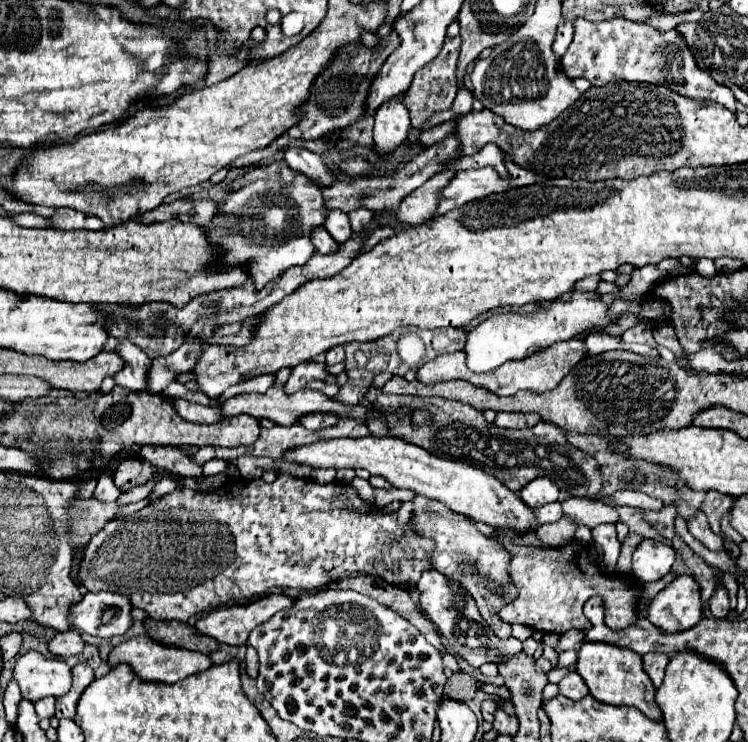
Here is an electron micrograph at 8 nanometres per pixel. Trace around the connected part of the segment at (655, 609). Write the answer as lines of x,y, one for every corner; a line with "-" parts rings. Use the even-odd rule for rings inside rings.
679,576
667,584
649,606
649,622
665,634
689,630
703,618
699,586
691,576

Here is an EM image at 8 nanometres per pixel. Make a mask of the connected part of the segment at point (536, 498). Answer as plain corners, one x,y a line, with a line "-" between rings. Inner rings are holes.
537,478
519,490
519,498
529,508
539,508
549,502
555,502
557,496
559,496
559,490
553,482
549,482
549,478

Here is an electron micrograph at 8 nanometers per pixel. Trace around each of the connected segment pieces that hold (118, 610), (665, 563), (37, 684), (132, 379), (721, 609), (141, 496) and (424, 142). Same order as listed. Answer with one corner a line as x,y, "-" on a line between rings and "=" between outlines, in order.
87,592
85,598
71,608
69,620
83,632
99,638
121,636
133,626
133,604
127,594
119,592
=
643,540
633,552
633,572
641,582
653,582
671,572
675,550
655,540
=
35,650
23,654
13,670
21,694
29,702
45,696
63,696
71,686
71,668
59,658
47,658
=
123,342
117,350
121,354
121,358
127,360
125,370
121,370
121,374
115,374
115,384
127,390
135,390
135,392
151,392
149,384
147,384
147,372
151,368
151,360
147,358
147,354
133,346
131,342
=
719,584
713,598
709,600
709,610
715,618
725,618
729,614
729,596
727,590
723,590
723,586
=
155,478
153,482
147,482
147,484
143,484
143,486
139,486
139,490
125,490
125,492
117,498
117,504
125,506
125,504
131,504
131,502
145,500
145,498
147,498
147,494
151,492
151,488
153,488
159,480
161,480
161,478
=
445,122
445,124
433,126
431,130
423,132
423,134
421,134
419,144
421,144
423,148
429,148
431,144
435,144
435,142
439,142
439,140
443,140
443,138
451,136
451,134
453,134
453,122

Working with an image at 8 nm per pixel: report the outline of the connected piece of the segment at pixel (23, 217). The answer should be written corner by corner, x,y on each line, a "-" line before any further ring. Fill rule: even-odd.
22,213
11,216
10,218
19,226
25,228
50,228
50,223
40,215
35,213

